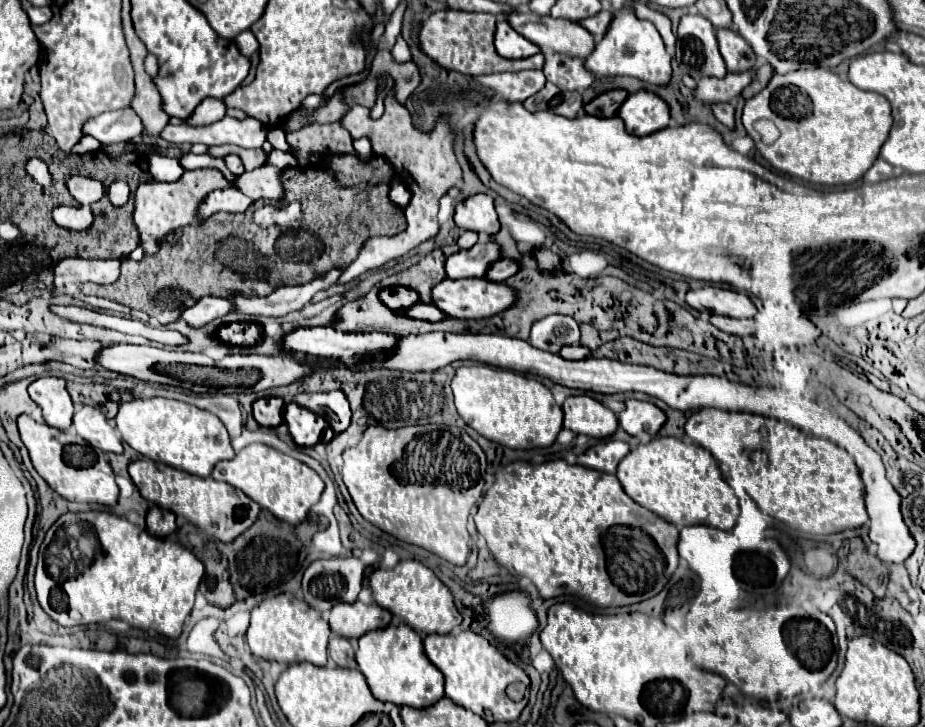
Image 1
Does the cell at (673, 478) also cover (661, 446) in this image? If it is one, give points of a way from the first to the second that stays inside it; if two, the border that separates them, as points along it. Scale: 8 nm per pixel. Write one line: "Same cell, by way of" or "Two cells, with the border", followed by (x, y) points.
Same cell, by way of (670, 458)

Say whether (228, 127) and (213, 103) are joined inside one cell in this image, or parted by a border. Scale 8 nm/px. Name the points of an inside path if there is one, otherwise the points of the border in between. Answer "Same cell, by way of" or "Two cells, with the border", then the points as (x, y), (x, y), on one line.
Two cells, with the border (186, 123), (190, 124), (191, 126), (206, 126), (214, 124), (215, 122), (219, 122), (219, 120), (225, 118), (226, 115)

